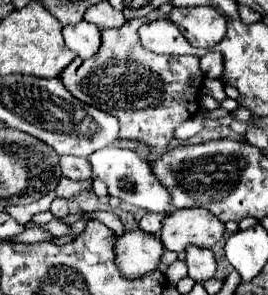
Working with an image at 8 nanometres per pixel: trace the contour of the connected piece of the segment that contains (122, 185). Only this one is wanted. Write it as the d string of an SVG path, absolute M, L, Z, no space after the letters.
M107 146L107 148L101 148L95 154L91 154L89 162L91 162L91 170L93 170L91 178L103 180L109 188L109 194L119 198L121 202L129 202L147 212L165 212L165 214L173 212L171 198L169 198L167 190L159 184L159 180L151 172L149 162L143 160L139 154L135 154L131 150L117 148L117 146Z

